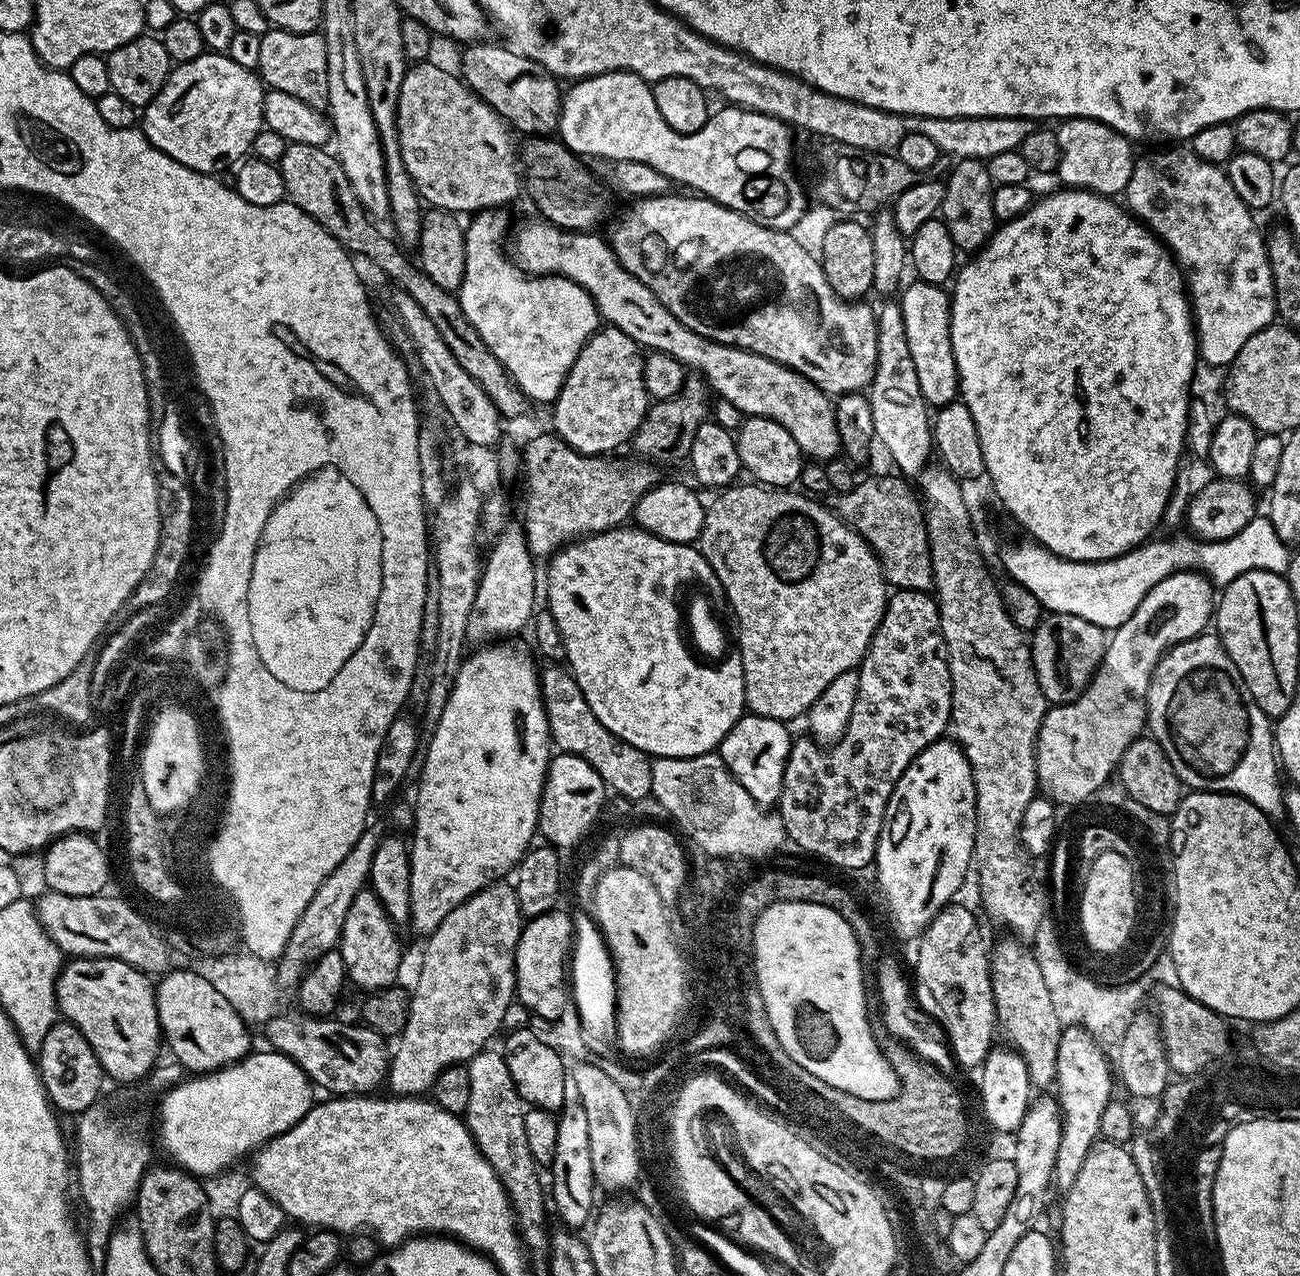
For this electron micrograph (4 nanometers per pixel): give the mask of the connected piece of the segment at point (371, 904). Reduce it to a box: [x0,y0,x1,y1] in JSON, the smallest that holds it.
[338,890,400,994]

